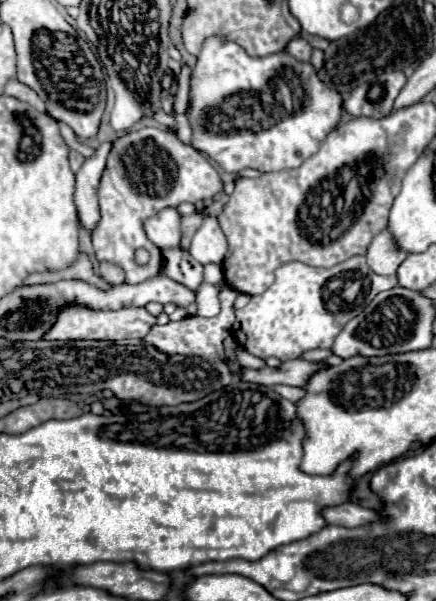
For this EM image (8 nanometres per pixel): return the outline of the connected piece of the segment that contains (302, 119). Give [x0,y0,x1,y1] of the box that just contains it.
[189,36,343,174]

